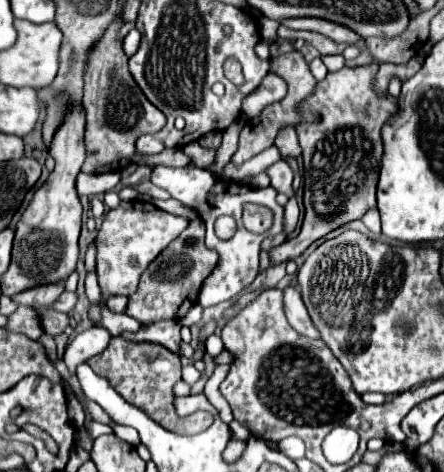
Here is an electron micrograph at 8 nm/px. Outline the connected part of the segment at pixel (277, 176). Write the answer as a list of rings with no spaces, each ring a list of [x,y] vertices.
[[[279,160],[274,166],[270,166],[266,174],[270,176],[272,186],[274,186],[278,192],[284,192],[284,194],[292,196],[294,172],[292,172],[292,168],[290,168],[284,160]]]

